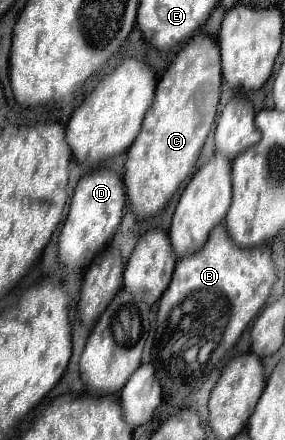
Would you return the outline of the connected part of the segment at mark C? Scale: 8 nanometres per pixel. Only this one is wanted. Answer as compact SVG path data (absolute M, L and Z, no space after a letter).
M197 33L177 53L155 89L155 101L145 115L141 133L127 151L125 193L139 219L161 213L175 191L195 171L203 143L211 131L221 97L221 57L217 41Z

